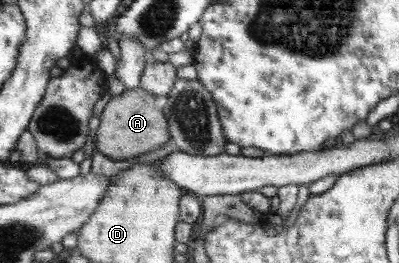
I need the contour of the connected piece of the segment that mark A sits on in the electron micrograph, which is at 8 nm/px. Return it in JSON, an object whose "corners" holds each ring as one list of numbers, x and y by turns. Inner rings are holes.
{"corners":[[139,87,111,97,100,116,97,135,97,149,115,161,154,152,171,142,166,114,156,107,156,97]]}

